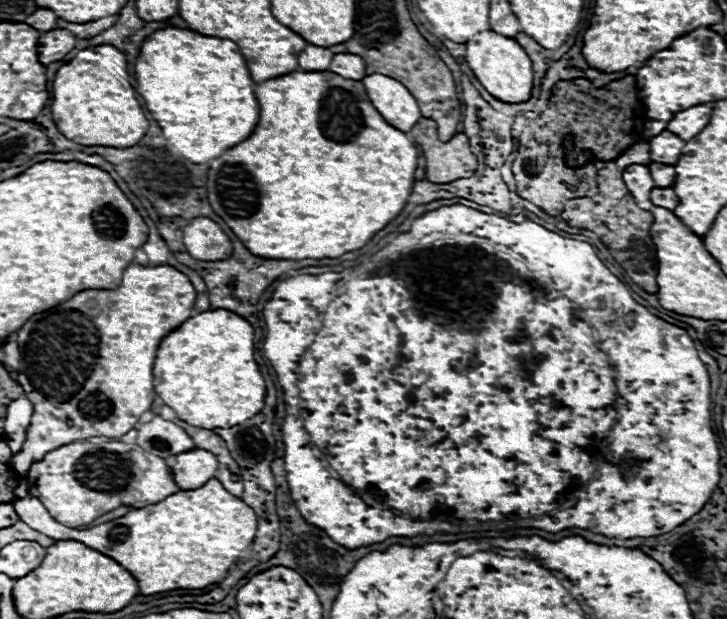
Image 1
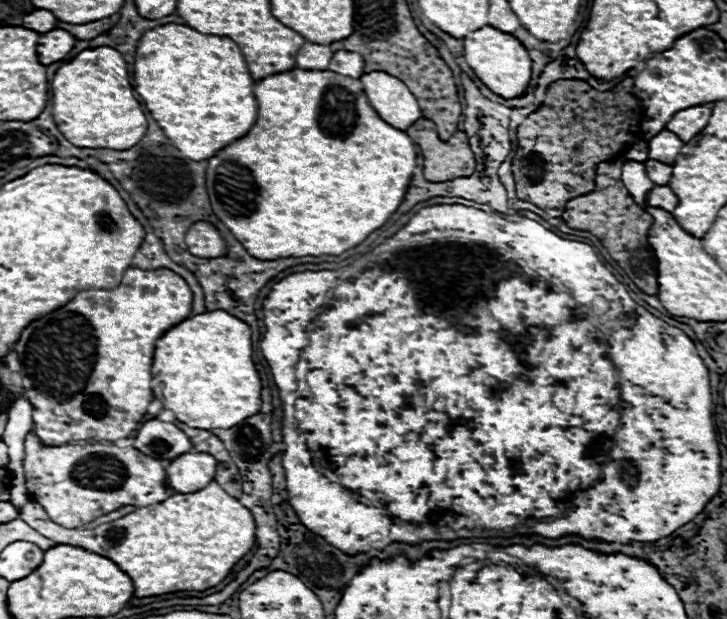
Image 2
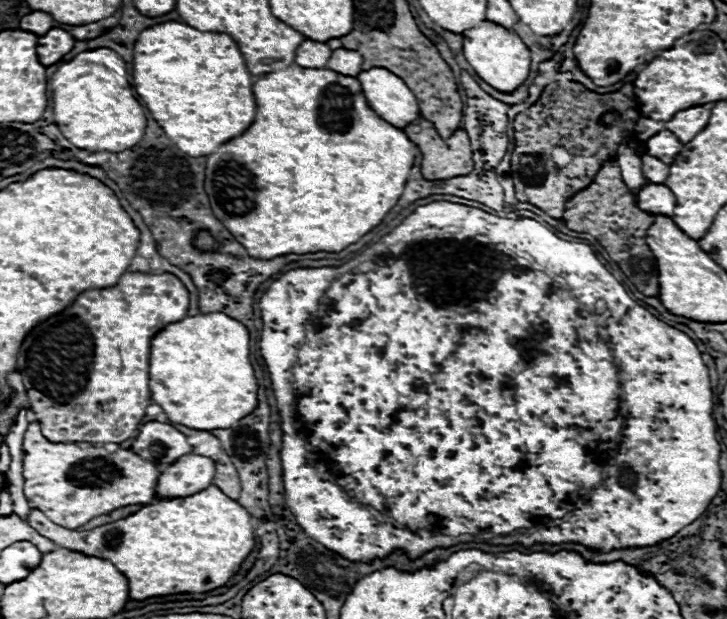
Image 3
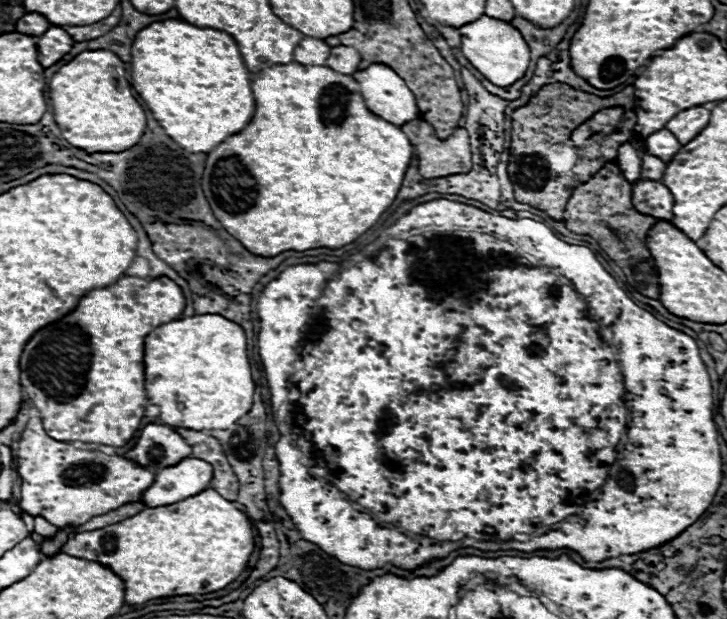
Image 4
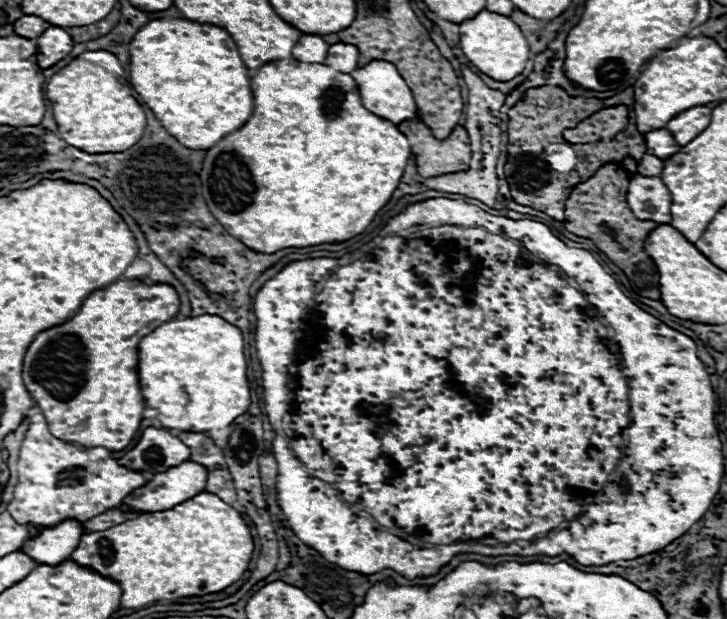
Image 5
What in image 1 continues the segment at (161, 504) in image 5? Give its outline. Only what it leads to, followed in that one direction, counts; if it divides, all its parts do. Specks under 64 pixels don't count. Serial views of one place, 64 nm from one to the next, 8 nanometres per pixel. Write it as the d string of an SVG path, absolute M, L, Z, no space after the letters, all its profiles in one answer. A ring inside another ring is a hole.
M194 448L190 452L178 454L176 464L172 466L172 474L176 484L182 490L194 490L204 486L216 474L218 462L212 452Z

